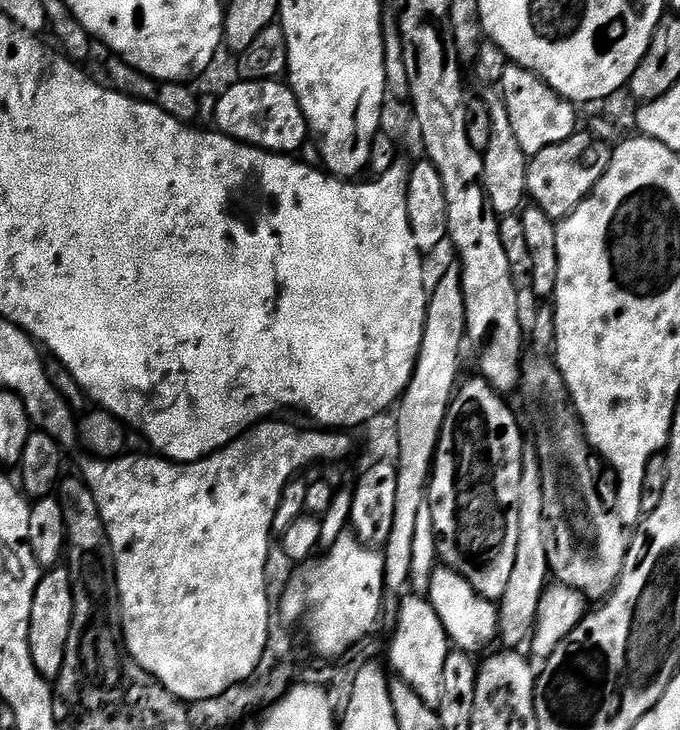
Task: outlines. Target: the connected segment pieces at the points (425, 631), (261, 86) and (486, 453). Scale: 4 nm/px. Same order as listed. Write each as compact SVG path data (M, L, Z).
M412 594L409 600L400 604L400 613L396 616L396 629L392 632L392 645L388 648L388 660L392 663L395 675L408 683L430 705L440 703L442 694L442 666L450 651L450 641L438 614L427 599L420 594Z
M240 80L233 88L226 89L216 104L215 127L241 144L250 144L253 148L263 148L265 152L277 154L296 154L310 136L306 118L298 106L298 98L287 83L280 80Z
M473 378L473 380L468 380L459 385L456 388L454 395L452 397L452 401L448 404L448 413L446 414L446 418L444 419L444 425L442 426L442 430L440 431L440 441L438 442L438 446L436 447L436 458L432 466L432 475L428 482L428 491L426 493L426 512L427 515L432 515L432 528L436 531L436 536L434 535L434 543L435 550L439 560L439 563L446 568L452 568L453 571L458 573L462 578L466 580L474 588L479 596L486 600L491 600L493 602L498 602L502 598L502 594L506 594L506 582L510 582L510 573L514 570L514 554L518 554L518 482L522 480L522 466L524 465L524 453L526 451L526 440L524 440L520 434L520 428L522 432L522 424L516 421L516 416L514 413L508 409L507 404L503 401L505 400L499 393L496 393L495 390L484 380L479 378Z

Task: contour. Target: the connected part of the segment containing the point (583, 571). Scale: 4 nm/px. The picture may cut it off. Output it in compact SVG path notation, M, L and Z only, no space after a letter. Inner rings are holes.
M536 354L523 361L520 366L519 395L524 395L524 412L528 415L526 428L532 431L530 444L540 464L542 478L542 514L544 515L544 537L548 555L548 571L559 583L578 590L589 601L600 602L616 587L624 559L628 553L629 541L624 540L625 525L616 517L615 511L604 509L600 496L596 493L596 484L592 481L592 468L588 465L590 445L580 425L580 416L572 404L572 396L564 381L564 375L551 359L544 354Z

